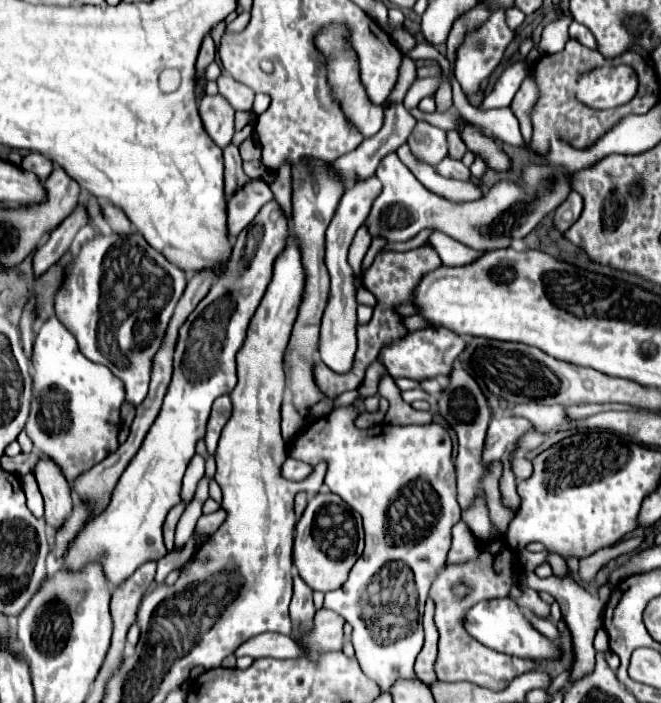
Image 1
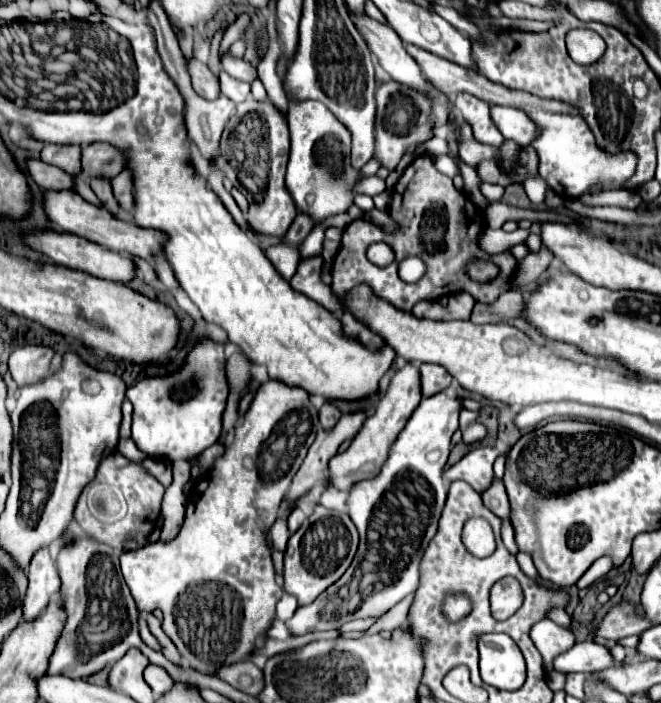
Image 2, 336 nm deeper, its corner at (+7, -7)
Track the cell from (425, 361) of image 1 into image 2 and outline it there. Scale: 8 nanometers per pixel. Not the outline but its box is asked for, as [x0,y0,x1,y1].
[420,363,452,397]

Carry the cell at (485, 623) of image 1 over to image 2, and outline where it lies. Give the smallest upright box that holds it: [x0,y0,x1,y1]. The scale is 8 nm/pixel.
[552,641,612,673]

